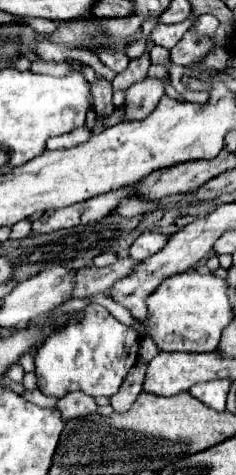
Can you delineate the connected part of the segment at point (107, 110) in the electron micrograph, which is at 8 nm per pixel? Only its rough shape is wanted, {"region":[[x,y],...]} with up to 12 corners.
{"region":[[97,76],[91,94],[99,116],[113,114],[113,90],[103,76]]}

